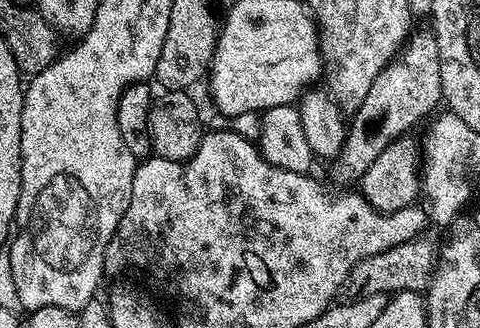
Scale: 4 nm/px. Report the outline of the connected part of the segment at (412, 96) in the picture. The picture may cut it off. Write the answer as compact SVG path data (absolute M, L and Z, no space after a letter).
M413 30L404 40L404 46L395 59L374 79L369 92L353 114L353 121L351 118L349 122L343 149L329 166L330 179L338 186L335 188L355 186L365 175L366 169L381 156L383 149L388 148L394 140L403 138L411 127L418 126L420 122L423 124L437 110L435 107L441 106L443 97L442 65L436 36L431 30Z

